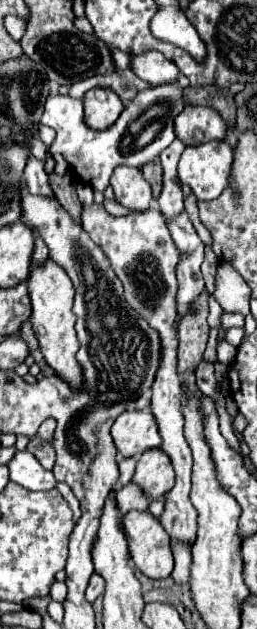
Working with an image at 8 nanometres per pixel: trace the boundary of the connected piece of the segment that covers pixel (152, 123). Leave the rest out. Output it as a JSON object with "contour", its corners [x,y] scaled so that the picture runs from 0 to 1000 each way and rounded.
{"contour":[[[673,129],[611,138],[572,138],[479,173],[471,189],[409,208],[370,208],[327,192],[327,170],[315,159],[268,151],[198,151],[175,164],[160,196],[206,202],[222,218],[191,240],[237,243],[300,285],[354,291],[362,300],[409,304],[424,294],[416,269],[447,269],[463,259],[572,259],[619,250],[619,243],[673,227],[673,192],[720,173],[712,138]]]}

